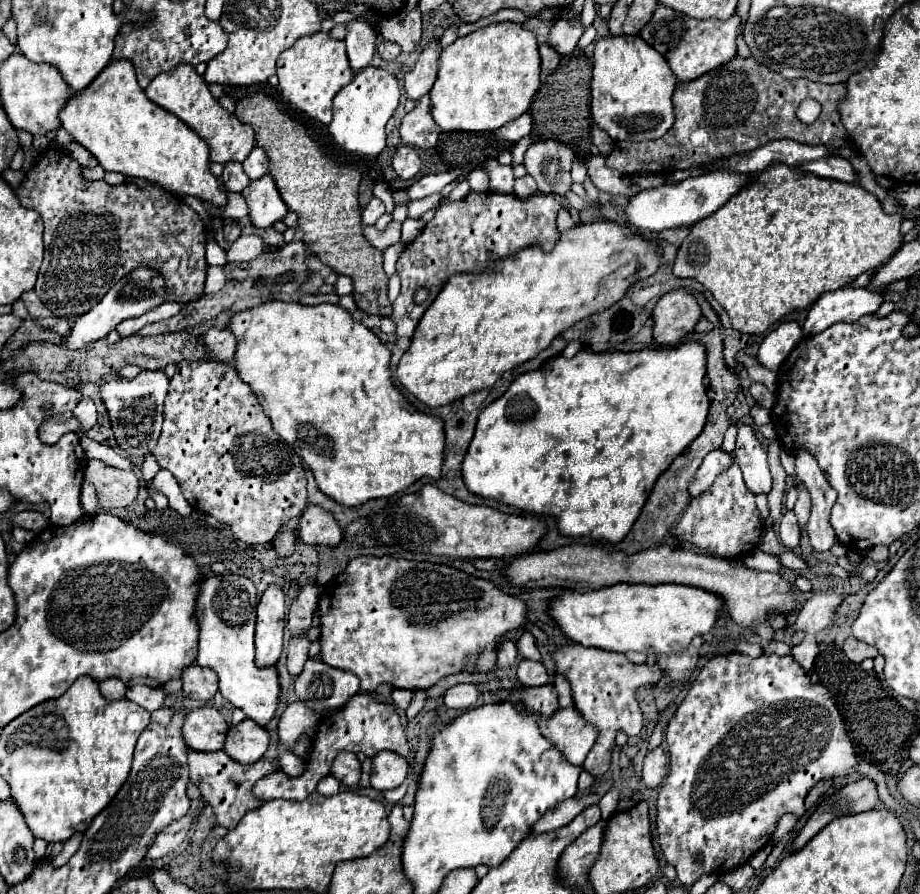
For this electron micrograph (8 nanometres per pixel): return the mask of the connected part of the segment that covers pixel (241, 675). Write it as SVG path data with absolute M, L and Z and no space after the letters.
M207 573L201 579L197 593L197 625L199 625L199 655L197 665L211 667L219 675L219 691L235 707L243 709L249 719L265 727L275 715L279 703L277 669L255 667L255 607L257 593L251 579L225 573Z

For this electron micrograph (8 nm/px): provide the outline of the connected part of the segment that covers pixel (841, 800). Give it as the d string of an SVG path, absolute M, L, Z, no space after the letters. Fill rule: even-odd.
M865 777L865 779L845 785L843 789L835 791L831 797L827 797L825 801L821 801L817 805L817 809L813 811L813 815L809 817L805 827L795 837L791 851L797 853L799 849L803 849L811 841L811 837L817 835L833 819L843 817L843 815L855 815L861 811L871 811L875 807L875 803L877 803L875 781Z

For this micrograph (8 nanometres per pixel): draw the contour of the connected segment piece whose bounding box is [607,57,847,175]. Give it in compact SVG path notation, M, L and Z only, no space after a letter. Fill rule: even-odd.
M735 57L695 81L679 83L673 93L673 127L655 141L615 143L611 155L607 157L607 167L617 169L623 175L671 175L681 167L693 167L717 157L745 153L775 139L793 139L807 145L827 145L831 149L839 149L847 143L845 125L839 115L839 103L845 97L845 85L785 79L779 73L765 69L765 65L757 65L753 57ZM809 97L821 103L821 115L811 125L797 119L797 107Z

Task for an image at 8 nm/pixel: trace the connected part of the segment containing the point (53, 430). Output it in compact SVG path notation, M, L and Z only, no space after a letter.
M71 411L61 413L61 415L55 415L53 419L45 421L43 427L41 427L41 441L47 443L47 445L53 445L53 443L57 443L59 437L63 437L65 433L77 433L79 437L83 435L81 423L73 417Z

